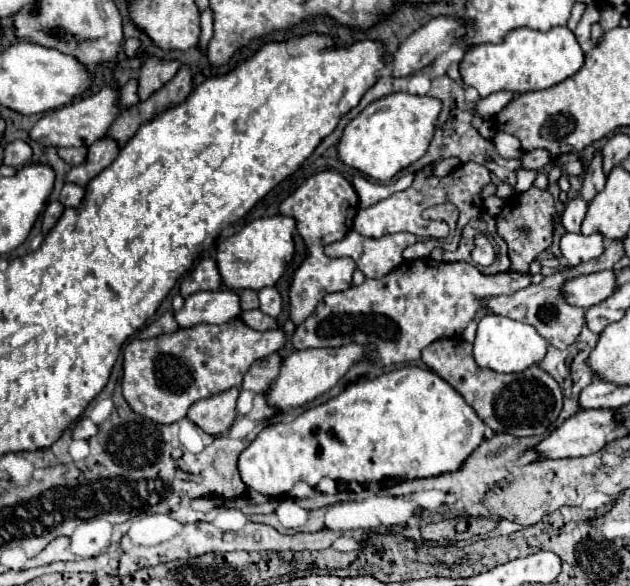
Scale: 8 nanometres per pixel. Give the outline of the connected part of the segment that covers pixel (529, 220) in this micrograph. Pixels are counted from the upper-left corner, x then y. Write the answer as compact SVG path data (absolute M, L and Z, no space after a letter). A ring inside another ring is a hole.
M532 187L526 193L514 193L512 197L508 197L502 213L496 217L496 229L508 243L508 255L512 259L512 271L528 273L530 263L544 249L548 249L552 245L554 215L556 215L556 205L554 205L554 197L548 191ZM522 227L526 227L526 233L520 231Z

